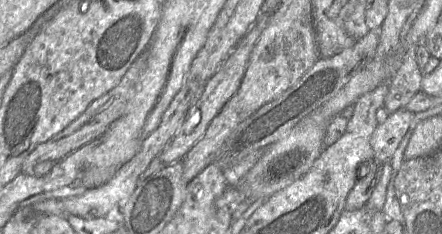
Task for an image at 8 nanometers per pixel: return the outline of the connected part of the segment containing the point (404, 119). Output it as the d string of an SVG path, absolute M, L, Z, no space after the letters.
M401 109L392 114L381 116L380 123L371 137L374 158L387 163L407 133L414 113Z

